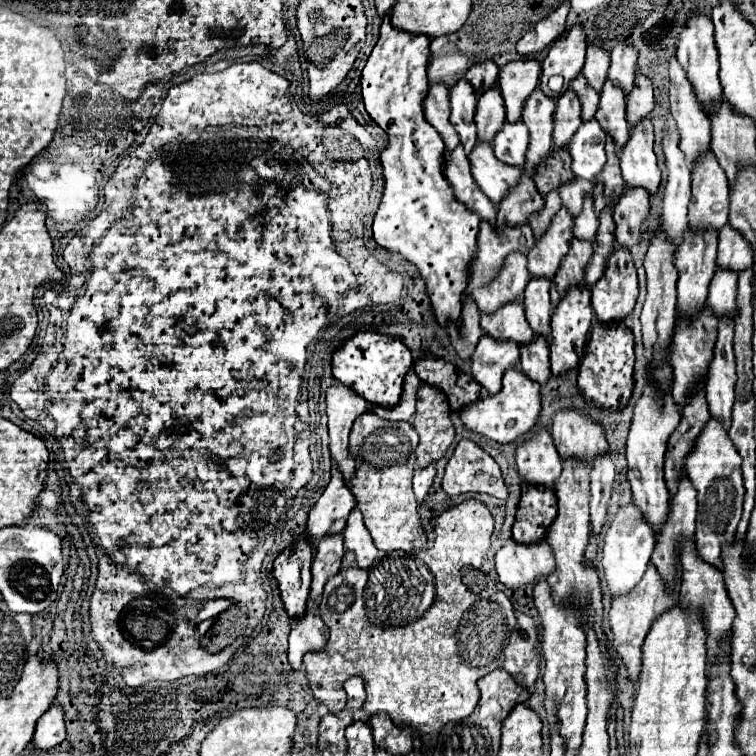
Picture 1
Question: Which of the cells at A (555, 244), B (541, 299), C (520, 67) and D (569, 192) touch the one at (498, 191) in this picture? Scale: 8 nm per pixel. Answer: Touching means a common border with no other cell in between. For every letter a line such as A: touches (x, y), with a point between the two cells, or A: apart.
A: apart
B: apart
C: apart
D: apart

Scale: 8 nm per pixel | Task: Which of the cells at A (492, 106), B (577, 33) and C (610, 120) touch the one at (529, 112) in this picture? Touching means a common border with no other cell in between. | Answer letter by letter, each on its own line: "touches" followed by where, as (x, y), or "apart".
A: apart
B: touches (544, 93)
C: apart

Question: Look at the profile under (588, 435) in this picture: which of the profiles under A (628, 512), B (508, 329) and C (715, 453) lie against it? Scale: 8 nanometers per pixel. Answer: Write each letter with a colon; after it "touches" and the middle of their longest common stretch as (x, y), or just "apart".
A: apart
B: apart
C: apart

